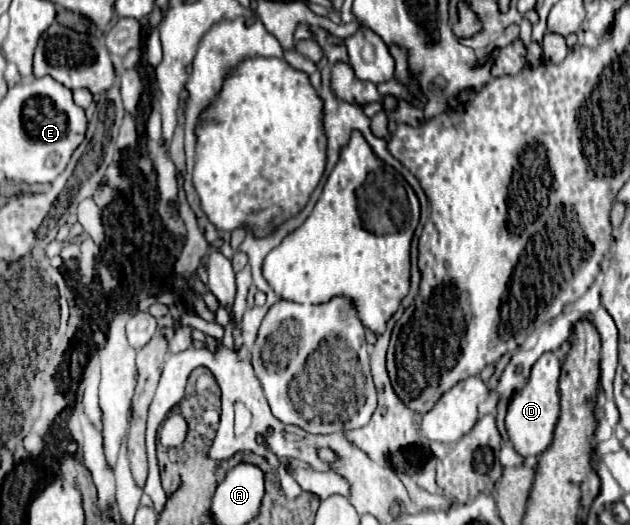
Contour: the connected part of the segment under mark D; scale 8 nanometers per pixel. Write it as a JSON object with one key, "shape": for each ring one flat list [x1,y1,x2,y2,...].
{"shape":[[553,352,543,354,535,362,525,388,517,392,509,404,505,424,507,424,509,440,515,452,521,456,539,456,553,442,553,430,559,418,559,372,561,372,559,358]]}

